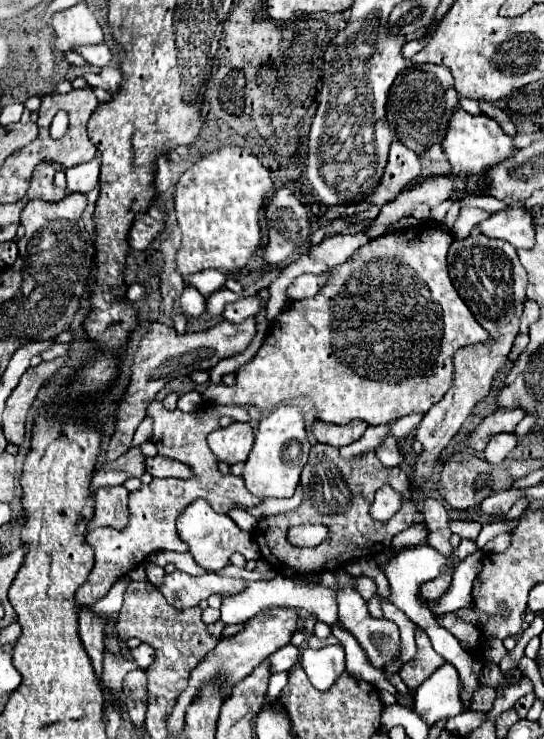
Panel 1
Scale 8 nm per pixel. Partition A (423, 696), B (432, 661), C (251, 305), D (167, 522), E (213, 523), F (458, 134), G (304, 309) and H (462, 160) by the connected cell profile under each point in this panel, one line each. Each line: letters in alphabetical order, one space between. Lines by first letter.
A
B
C
D
E
F H
G

